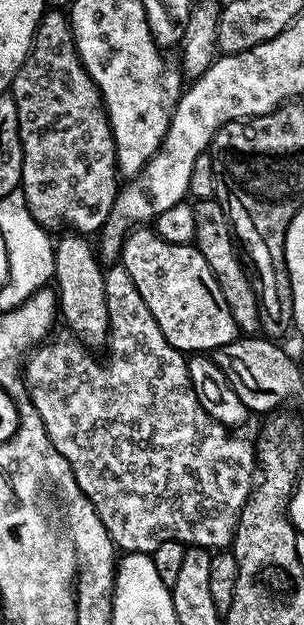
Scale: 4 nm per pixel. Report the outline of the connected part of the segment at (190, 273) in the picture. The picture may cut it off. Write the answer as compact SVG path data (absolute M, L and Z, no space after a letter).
M151 228L138 229L126 238L122 268L134 279L134 288L140 285L138 295L144 293L142 297L148 297L146 307L152 305L150 315L156 313L155 317L160 317L157 325L164 325L162 335L168 333L167 337L176 341L175 348L184 345L181 353L185 355L200 355L237 340L236 320L205 254L196 250L195 244L166 243Z

